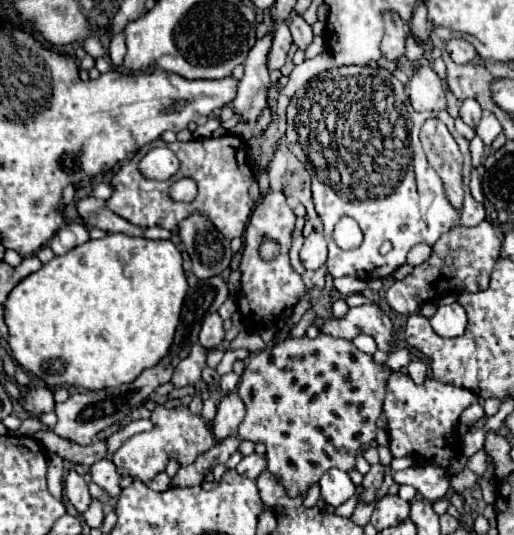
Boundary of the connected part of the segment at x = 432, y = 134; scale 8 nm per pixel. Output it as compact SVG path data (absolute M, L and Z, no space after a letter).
M429 118L421 128L421 144L429 164L443 180L447 200L451 202L451 206L461 208L463 206L463 178L461 178L463 156L459 152L457 142L449 134L447 126L437 118Z

